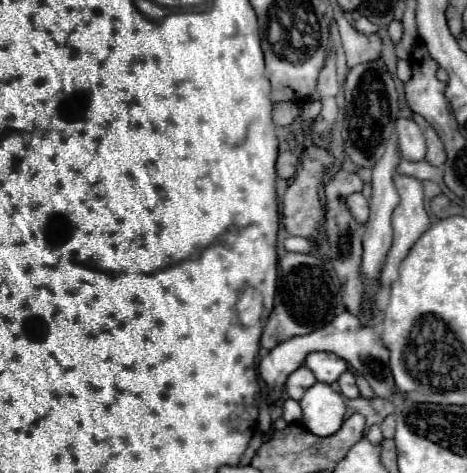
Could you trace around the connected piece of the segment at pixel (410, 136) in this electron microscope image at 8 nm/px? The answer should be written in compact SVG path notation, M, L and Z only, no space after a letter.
M397 119L395 129L399 135L399 151L409 161L423 161L425 157L425 139L421 129L413 119Z

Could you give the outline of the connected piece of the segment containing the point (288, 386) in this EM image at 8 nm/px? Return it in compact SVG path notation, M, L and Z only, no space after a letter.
M299 367L297 371L293 371L289 377L287 377L287 383L285 383L285 393L287 397L299 401L303 397L303 393L313 387L317 383L315 375L307 369L307 367Z

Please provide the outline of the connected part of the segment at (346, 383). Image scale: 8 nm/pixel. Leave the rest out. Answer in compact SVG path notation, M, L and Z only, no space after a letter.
M345 371L341 377L339 377L339 389L345 397L359 397L359 389L355 385L355 375L351 371Z

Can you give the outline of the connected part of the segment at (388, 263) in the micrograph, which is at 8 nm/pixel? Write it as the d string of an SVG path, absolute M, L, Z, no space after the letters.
M397 175L393 181L395 181L395 187L397 187L401 201L399 201L397 209L393 211L393 245L391 245L387 259L385 259L385 265L381 269L381 277L379 277L381 287L389 287L397 279L399 263L407 257L407 251L411 251L411 247L415 245L415 239L419 239L419 235L423 235L423 231L427 231L427 227L429 227L429 215L425 211L423 181L409 177L409 175Z

